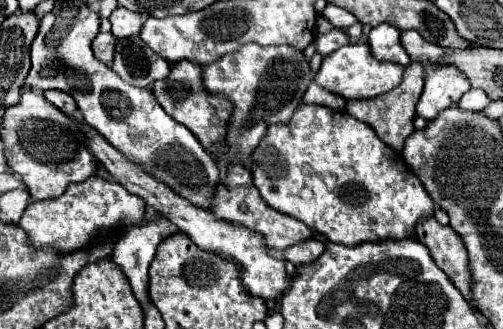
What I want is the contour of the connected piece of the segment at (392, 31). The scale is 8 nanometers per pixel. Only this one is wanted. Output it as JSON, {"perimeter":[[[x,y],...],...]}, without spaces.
{"perimeter":[[[378,25],[370,31],[368,43],[372,53],[380,61],[394,61],[400,65],[408,65],[410,57],[400,45],[400,31],[394,25]]]}

